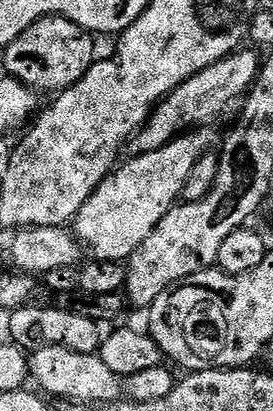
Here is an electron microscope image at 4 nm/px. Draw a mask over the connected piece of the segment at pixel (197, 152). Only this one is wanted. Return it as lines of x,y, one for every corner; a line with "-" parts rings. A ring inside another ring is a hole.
214,125
193,128
160,149
131,156
100,183
72,224
75,235
94,251
95,258
118,262
129,260
181,198
196,162
221,144
222,133
216,128

